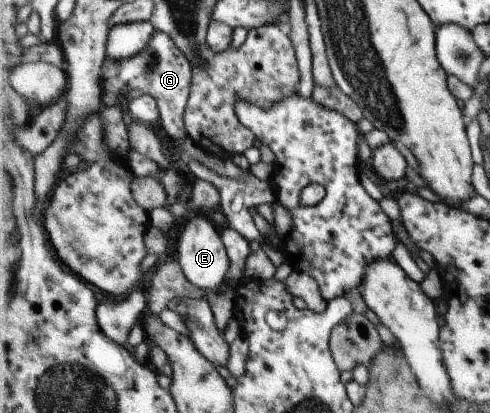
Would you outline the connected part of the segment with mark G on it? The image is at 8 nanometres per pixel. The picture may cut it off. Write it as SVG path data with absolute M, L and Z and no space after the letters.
M156 31L152 41L141 54L131 59L121 59L119 62L105 59L101 75L102 100L105 106L126 105L127 107L127 103L131 101L127 98L128 94L132 90L141 91L143 95L154 96L157 99L161 111L160 122L169 137L173 140L188 137L184 115L192 90L192 63L177 47L176 41L165 31Z

